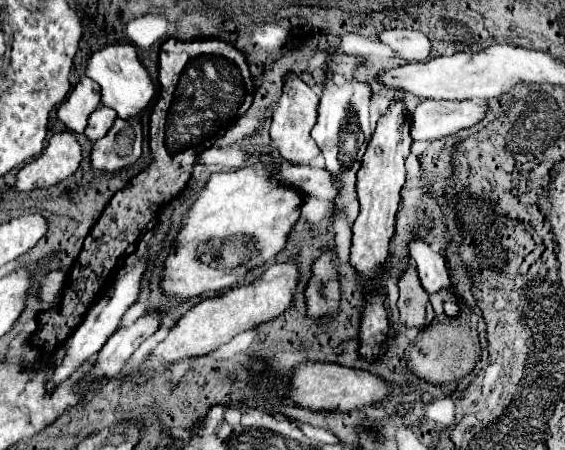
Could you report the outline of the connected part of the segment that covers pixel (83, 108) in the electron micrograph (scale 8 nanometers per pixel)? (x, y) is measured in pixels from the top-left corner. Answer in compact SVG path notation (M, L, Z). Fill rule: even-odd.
M84 77L58 107L58 117L76 133L84 133L90 113L100 105L100 87L92 79Z

